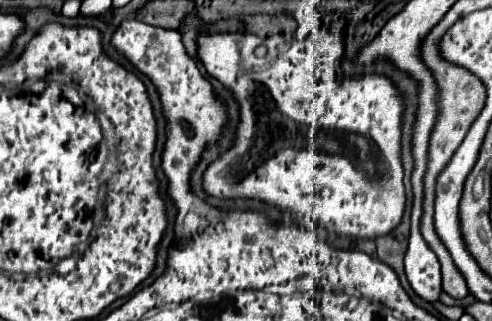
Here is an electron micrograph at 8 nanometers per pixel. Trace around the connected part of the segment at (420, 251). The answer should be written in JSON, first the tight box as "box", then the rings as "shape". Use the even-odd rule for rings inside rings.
{"box":[405,196,442,302],"shape":[[[415,196],[413,214],[411,214],[411,236],[409,248],[405,252],[405,274],[411,288],[427,302],[439,300],[442,291],[442,276],[439,272],[439,260],[429,250],[427,242],[423,240],[419,226],[423,214],[423,196]]]}

